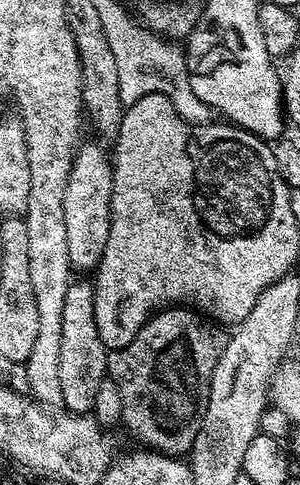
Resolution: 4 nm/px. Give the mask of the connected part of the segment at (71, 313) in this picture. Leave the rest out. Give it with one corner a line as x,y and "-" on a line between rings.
72,281
65,293
65,305
61,312
61,397
68,412
85,415
92,409
103,379
108,378
108,349
97,334
97,317
94,313
95,289
90,282

